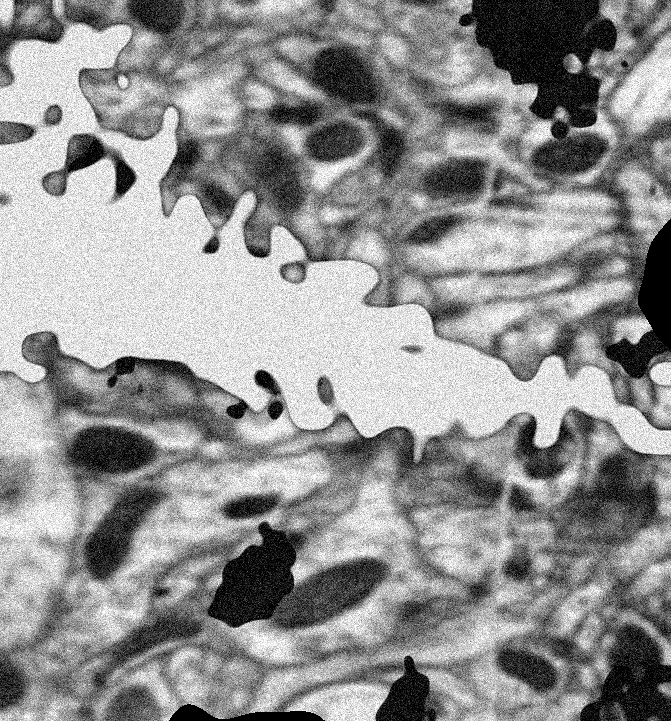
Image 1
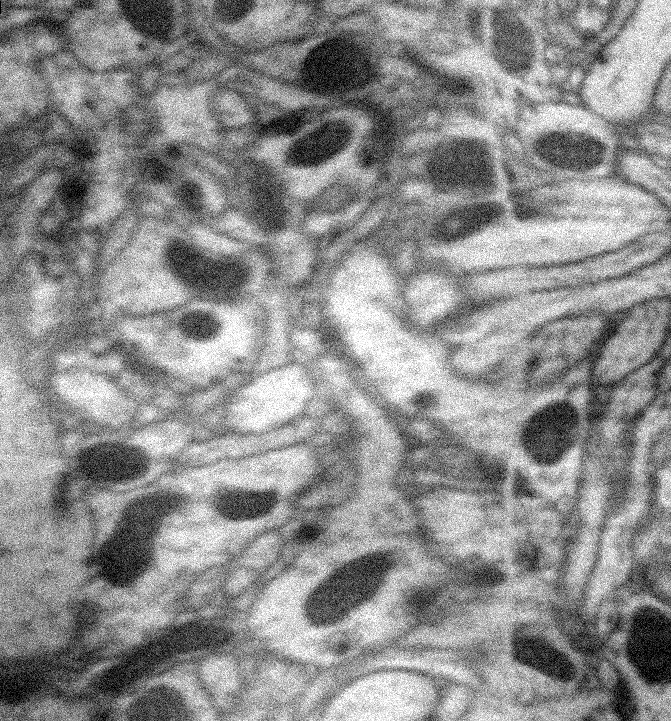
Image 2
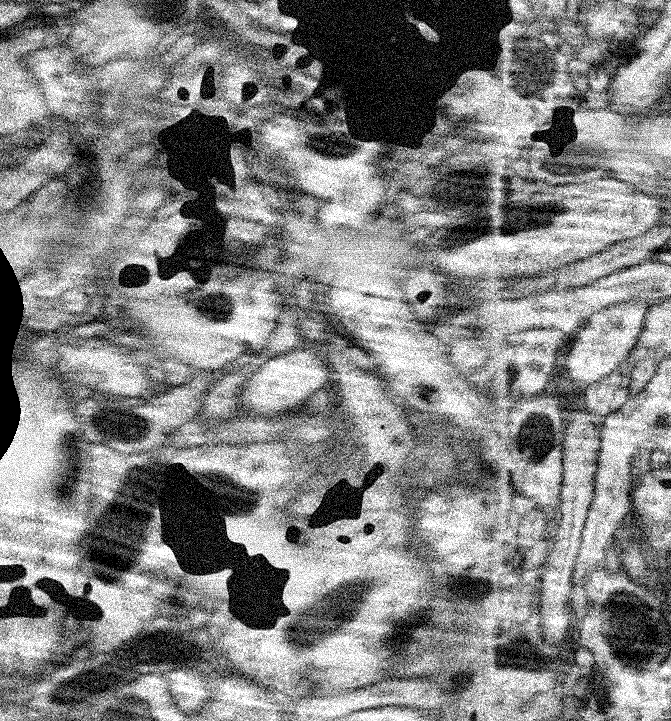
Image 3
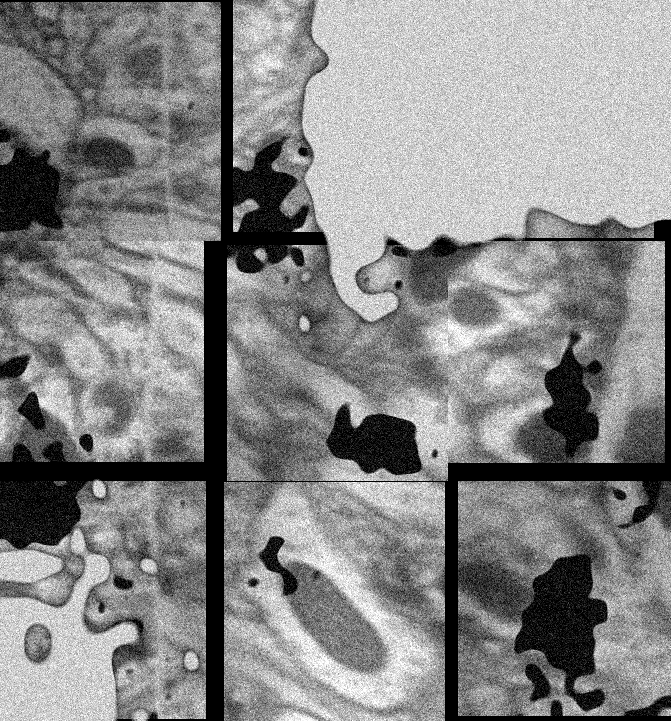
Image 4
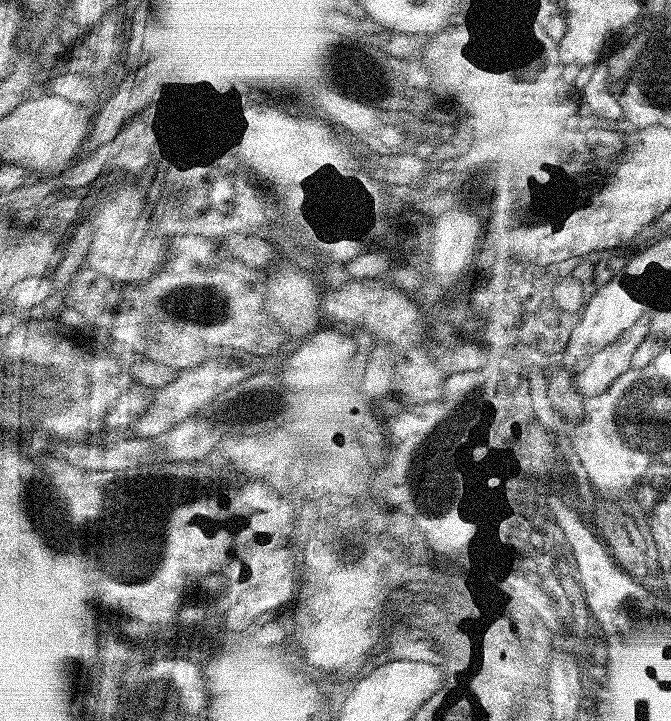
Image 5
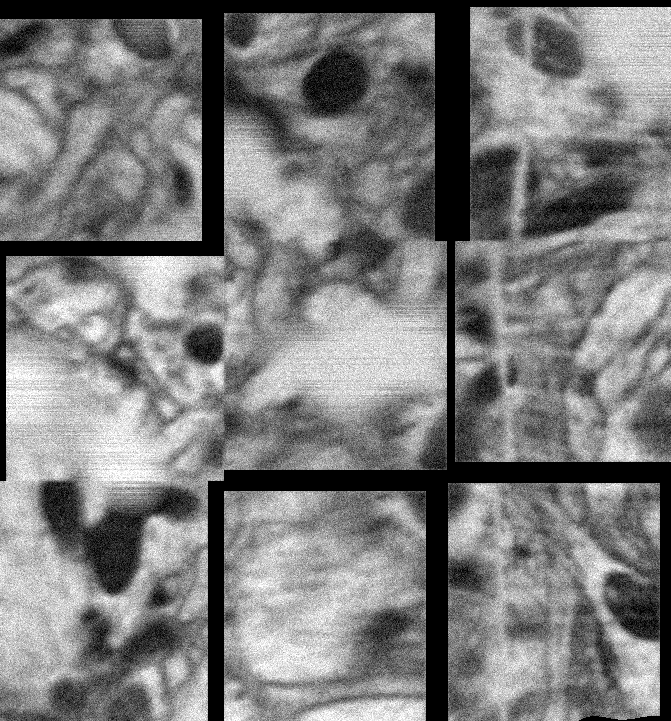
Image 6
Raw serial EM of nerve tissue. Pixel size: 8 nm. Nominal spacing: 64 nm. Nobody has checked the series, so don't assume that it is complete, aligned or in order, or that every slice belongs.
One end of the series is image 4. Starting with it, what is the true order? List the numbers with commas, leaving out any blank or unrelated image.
4, 1, 2, 3, 6, 5

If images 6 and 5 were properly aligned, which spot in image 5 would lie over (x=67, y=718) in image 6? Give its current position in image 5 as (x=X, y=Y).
(x=69, y=695)

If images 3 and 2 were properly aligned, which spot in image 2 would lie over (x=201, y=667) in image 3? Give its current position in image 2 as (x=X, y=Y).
(x=232, y=648)

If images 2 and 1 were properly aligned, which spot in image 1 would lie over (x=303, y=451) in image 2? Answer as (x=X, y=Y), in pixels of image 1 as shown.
(x=312, y=459)

